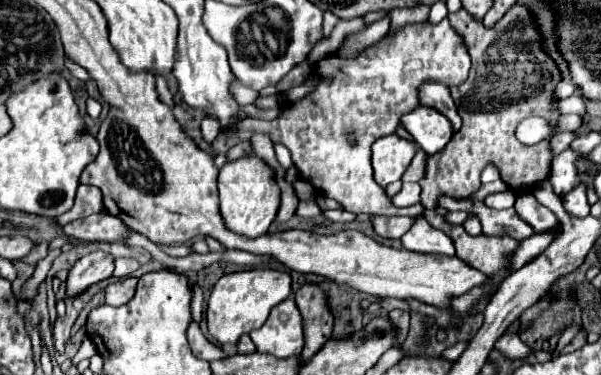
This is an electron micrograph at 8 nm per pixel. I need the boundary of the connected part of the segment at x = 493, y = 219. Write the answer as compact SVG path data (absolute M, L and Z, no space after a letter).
M447 196L439 198L438 207L445 208L450 212L469 209L469 211L477 213L481 219L483 235L493 235L493 237L509 235L517 241L533 235L533 227L529 223L525 223L513 207L503 209L503 211L495 211L495 209L485 207L479 200L455 200Z

